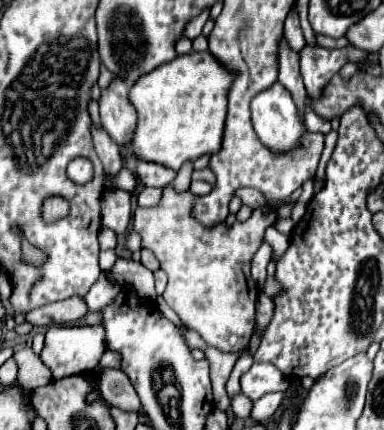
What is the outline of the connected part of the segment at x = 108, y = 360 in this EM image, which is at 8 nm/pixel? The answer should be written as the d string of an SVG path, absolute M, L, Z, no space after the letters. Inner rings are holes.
M107 351L103 357L101 357L101 363L99 367L103 369L121 369L121 353L117 351Z

